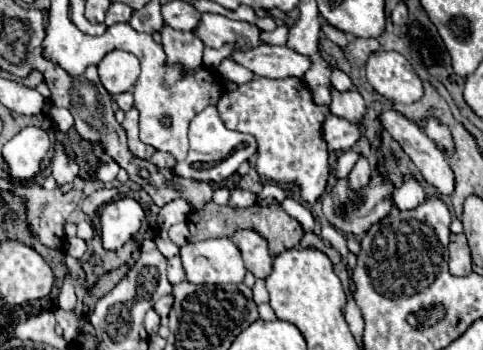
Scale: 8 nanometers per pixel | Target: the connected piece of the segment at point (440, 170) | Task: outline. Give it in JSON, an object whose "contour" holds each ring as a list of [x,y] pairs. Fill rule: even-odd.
{"contour":[[[383,110],[383,112],[377,116],[377,120],[379,120],[379,124],[383,126],[383,130],[387,130],[387,132],[393,136],[393,140],[397,140],[397,142],[401,144],[401,148],[409,154],[409,158],[415,162],[415,166],[419,168],[419,172],[421,172],[421,176],[423,176],[425,182],[431,184],[431,186],[435,186],[435,190],[437,190],[439,194],[443,194],[443,196],[453,196],[455,176],[453,176],[453,170],[451,170],[451,166],[447,164],[443,152],[437,148],[437,144],[433,144],[433,140],[429,140],[429,138],[425,136],[425,132],[423,132],[413,120],[405,118],[403,114],[399,114],[399,112],[395,112],[395,110]]]}

